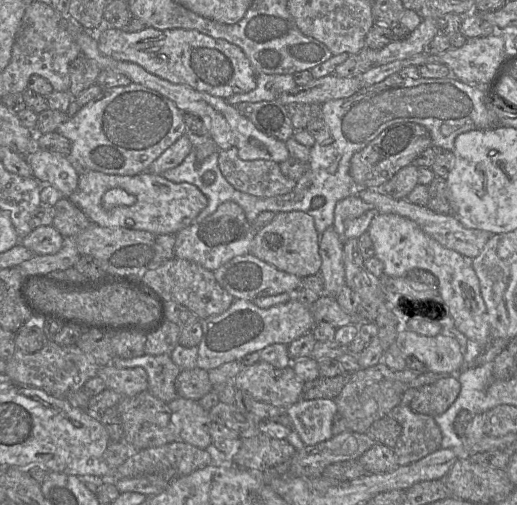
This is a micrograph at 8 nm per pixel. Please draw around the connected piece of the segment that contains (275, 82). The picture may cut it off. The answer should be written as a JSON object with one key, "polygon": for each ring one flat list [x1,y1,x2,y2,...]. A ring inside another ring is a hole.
{"polygon":[[258,74,257,87,254,90,248,93,234,95,225,99,225,101,232,106,244,102,276,101,282,93,290,91,296,86,293,75,291,74]]}

